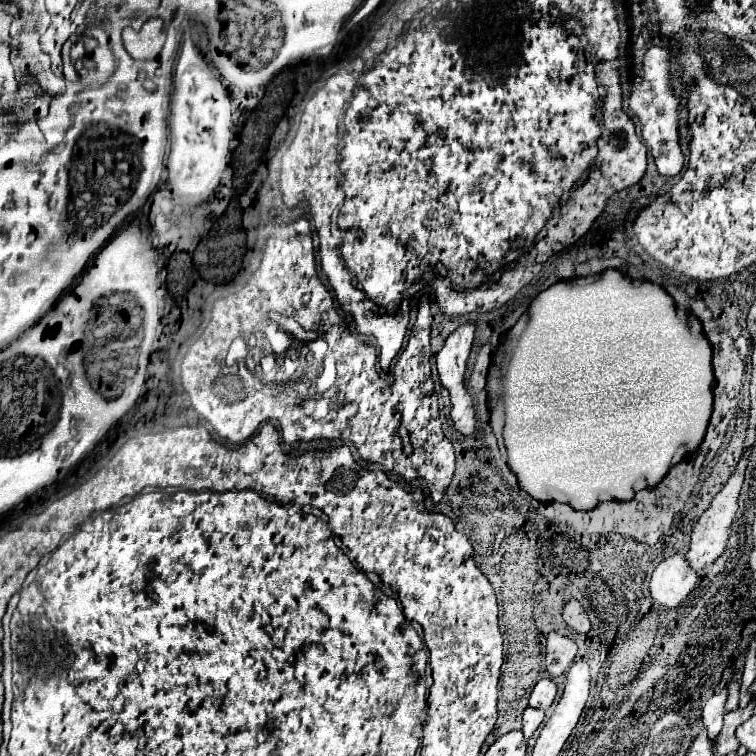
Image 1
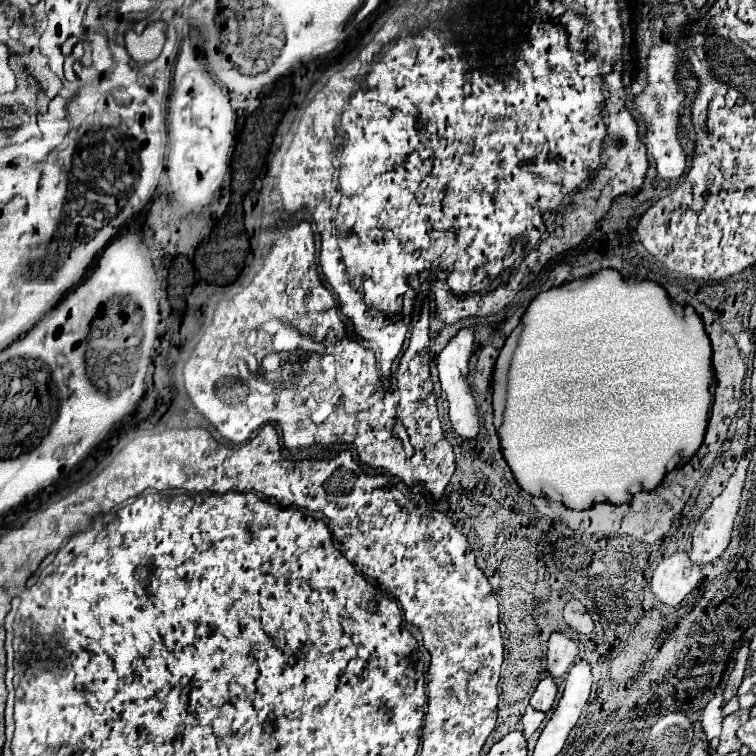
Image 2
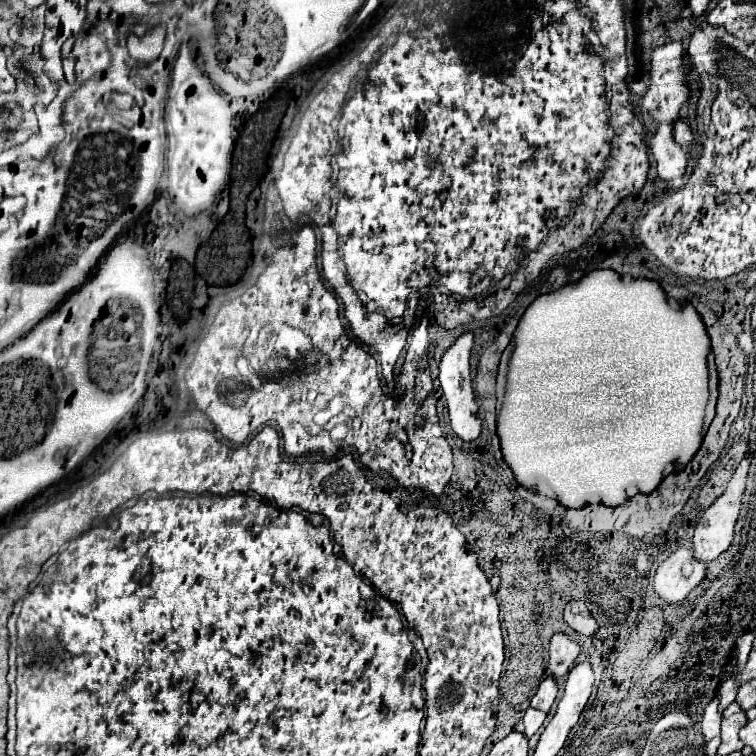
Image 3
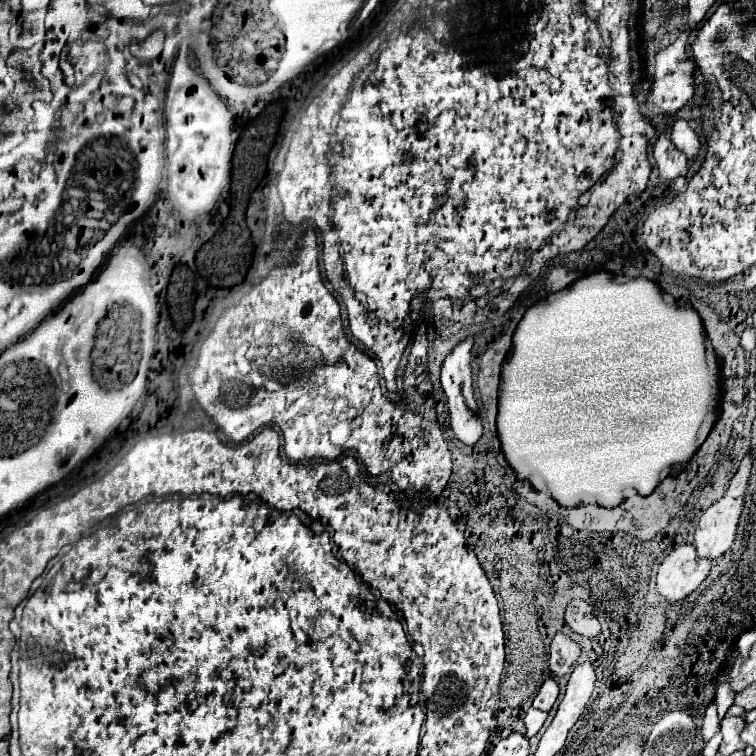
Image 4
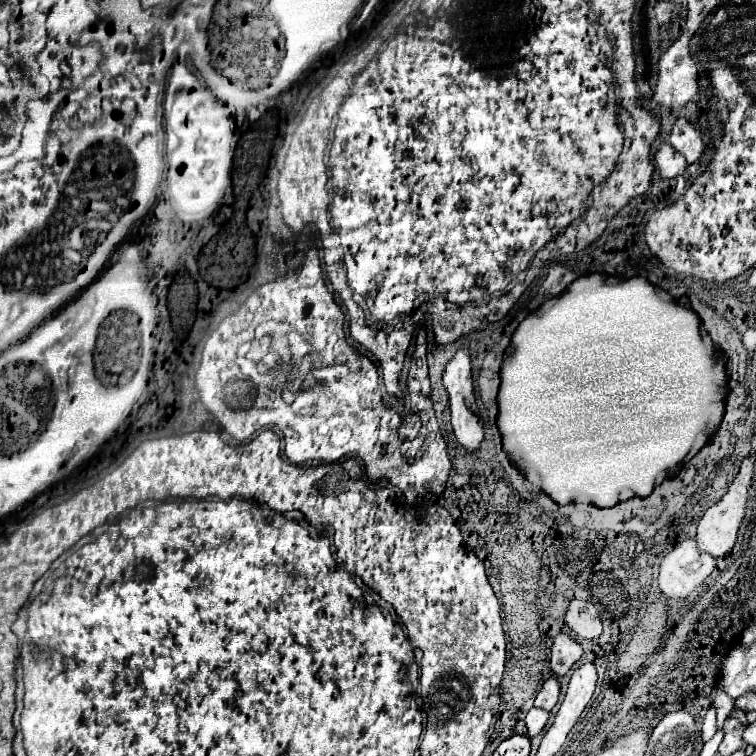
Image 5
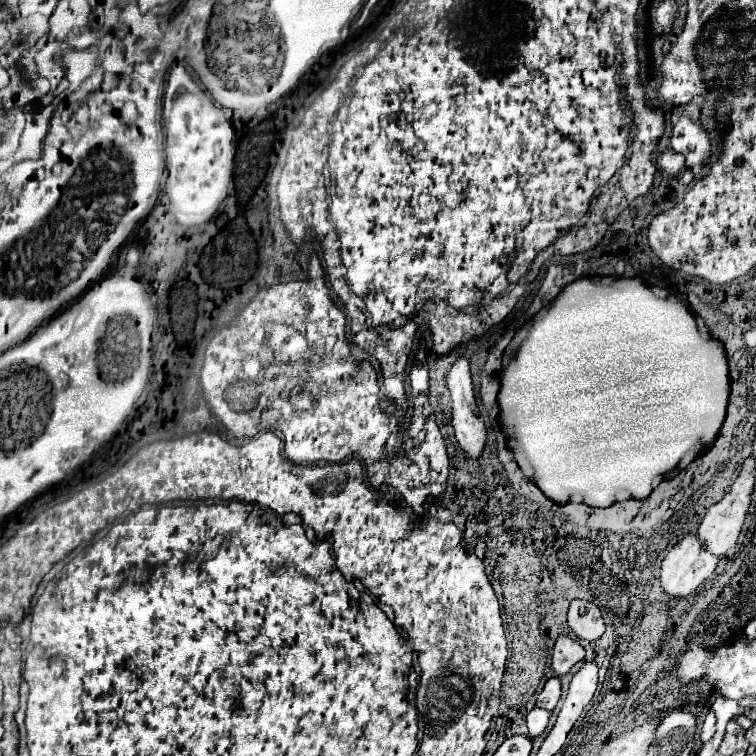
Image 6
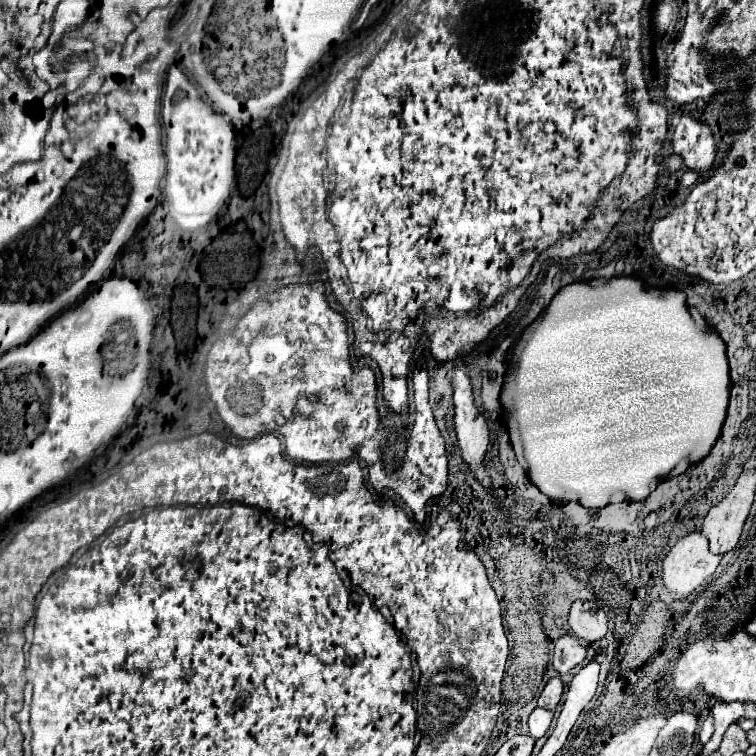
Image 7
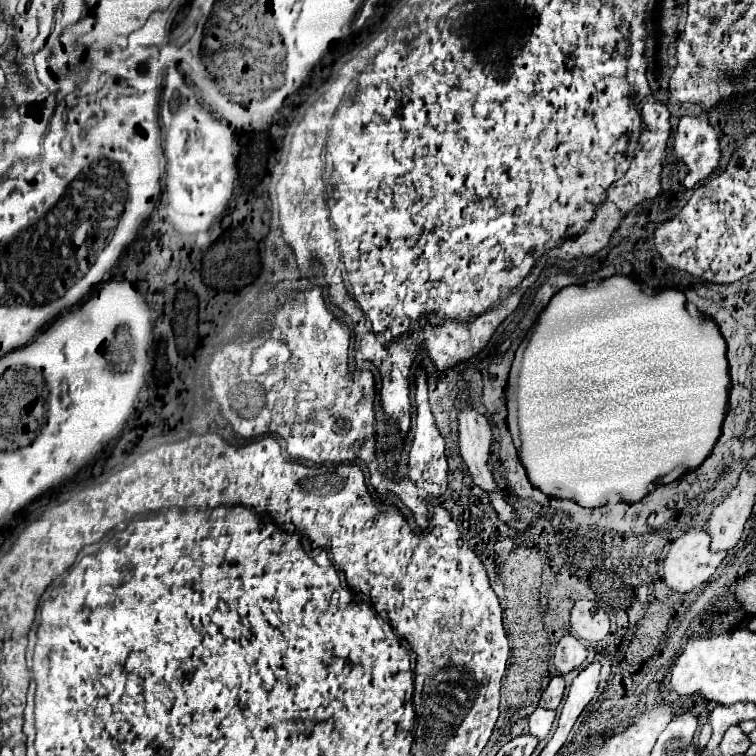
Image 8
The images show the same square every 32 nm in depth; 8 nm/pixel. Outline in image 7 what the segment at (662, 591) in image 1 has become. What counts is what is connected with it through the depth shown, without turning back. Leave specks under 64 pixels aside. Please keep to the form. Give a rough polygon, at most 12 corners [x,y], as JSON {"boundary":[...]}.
{"boundary":[[702,532],[682,536],[664,558],[664,586],[688,596],[722,554]]}

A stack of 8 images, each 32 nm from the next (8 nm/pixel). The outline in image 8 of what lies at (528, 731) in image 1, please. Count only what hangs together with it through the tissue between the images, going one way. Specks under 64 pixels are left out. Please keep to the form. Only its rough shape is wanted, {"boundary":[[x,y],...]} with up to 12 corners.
{"boundary":[[536,708],[530,716],[530,734],[546,738],[554,710]]}

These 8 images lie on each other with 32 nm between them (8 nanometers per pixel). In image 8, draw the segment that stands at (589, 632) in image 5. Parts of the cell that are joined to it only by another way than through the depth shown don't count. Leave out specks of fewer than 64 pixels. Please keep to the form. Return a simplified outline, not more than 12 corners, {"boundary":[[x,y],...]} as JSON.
{"boundary":[[592,600],[574,604],[570,624],[586,642],[610,632],[608,614]]}

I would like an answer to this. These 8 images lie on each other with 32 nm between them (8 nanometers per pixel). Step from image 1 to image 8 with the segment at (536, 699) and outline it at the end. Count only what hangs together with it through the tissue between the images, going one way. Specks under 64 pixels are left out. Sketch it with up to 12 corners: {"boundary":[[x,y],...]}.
{"boundary":[[554,676],[540,706],[556,710],[564,696],[564,678]]}

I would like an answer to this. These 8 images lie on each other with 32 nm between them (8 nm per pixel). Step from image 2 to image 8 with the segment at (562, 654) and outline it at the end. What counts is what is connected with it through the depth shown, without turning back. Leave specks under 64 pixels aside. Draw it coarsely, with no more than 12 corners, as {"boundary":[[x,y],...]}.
{"boundary":[[574,634],[556,646],[558,674],[578,670],[588,658],[586,646]]}

